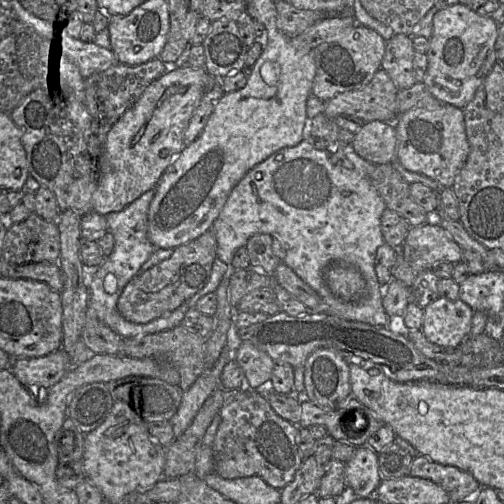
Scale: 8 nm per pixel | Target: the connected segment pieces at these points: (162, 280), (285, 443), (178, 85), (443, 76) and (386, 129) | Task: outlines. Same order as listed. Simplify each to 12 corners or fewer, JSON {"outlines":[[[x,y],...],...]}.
{"outlines":[[[211,230],[138,273],[117,302],[136,324],[169,314],[207,284]],[[261,391],[220,409],[211,445],[224,479],[281,490],[301,466],[299,427]],[[184,66],[107,132],[94,212],[155,188],[220,80]],[[435,13],[424,84],[463,109],[497,62],[499,24]],[[370,121],[351,145],[375,165],[393,163],[397,135],[393,123]]]}

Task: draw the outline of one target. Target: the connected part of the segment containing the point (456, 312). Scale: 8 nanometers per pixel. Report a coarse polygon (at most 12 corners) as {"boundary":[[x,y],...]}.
{"boundary":[[439,297],[424,308],[421,331],[433,344],[459,348],[474,310]]}

